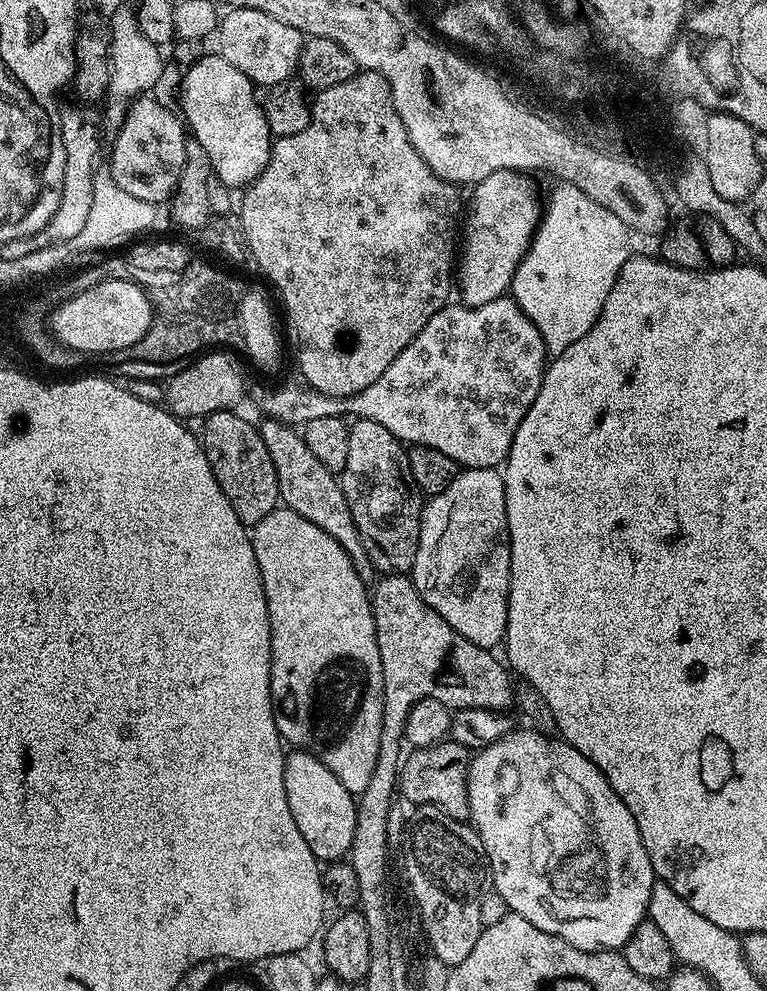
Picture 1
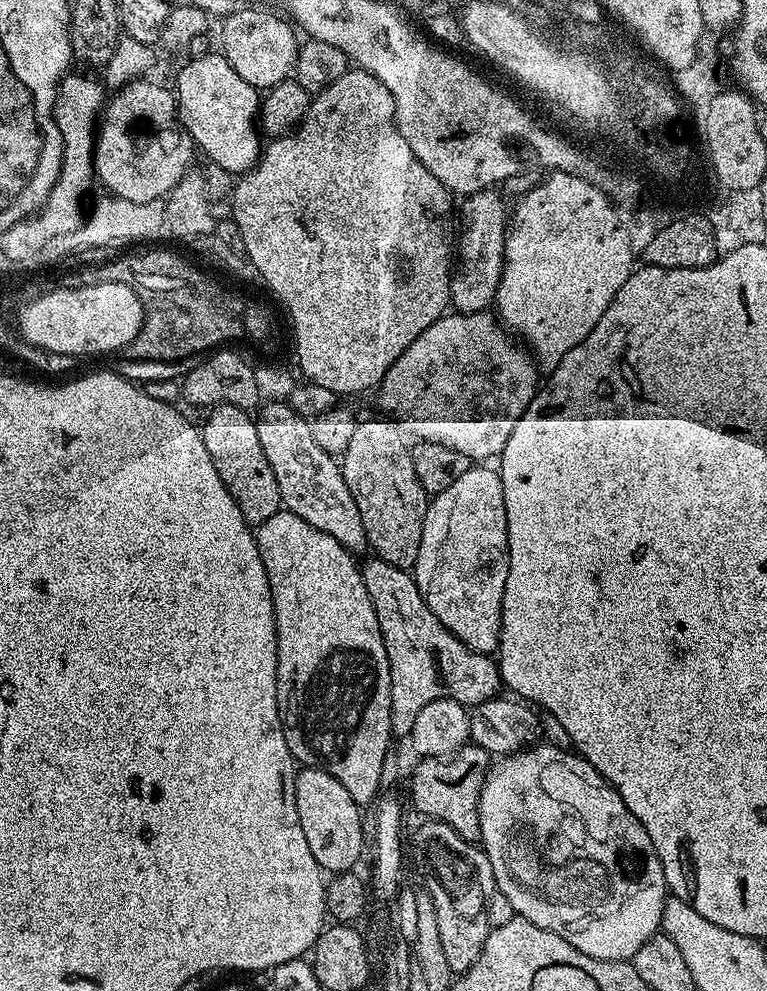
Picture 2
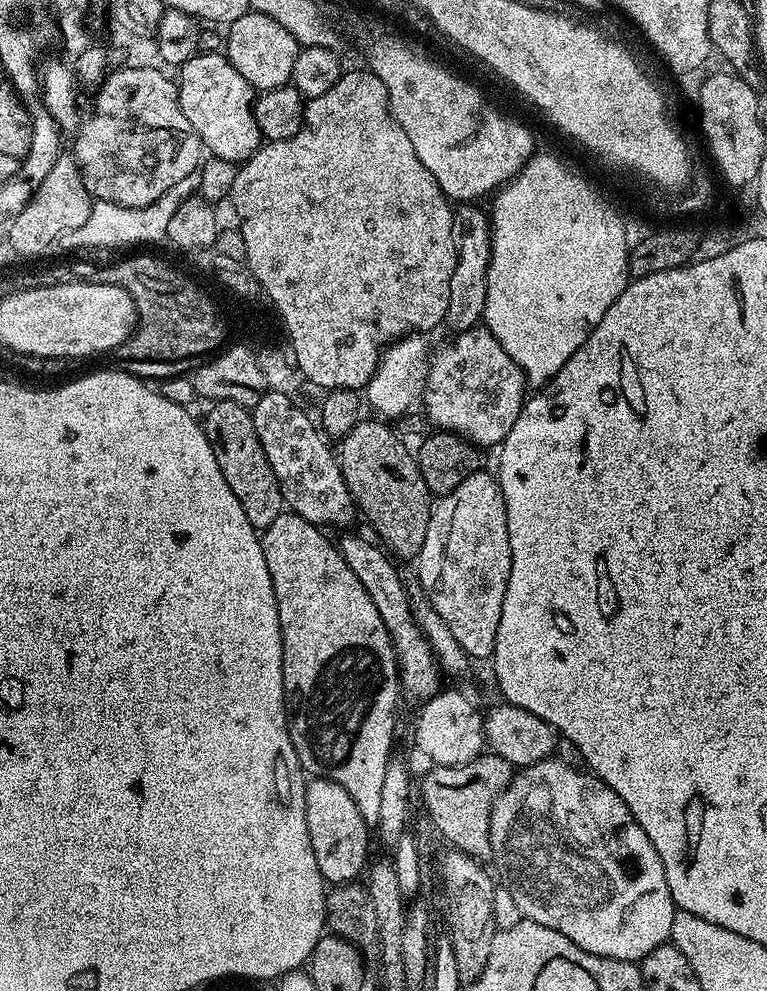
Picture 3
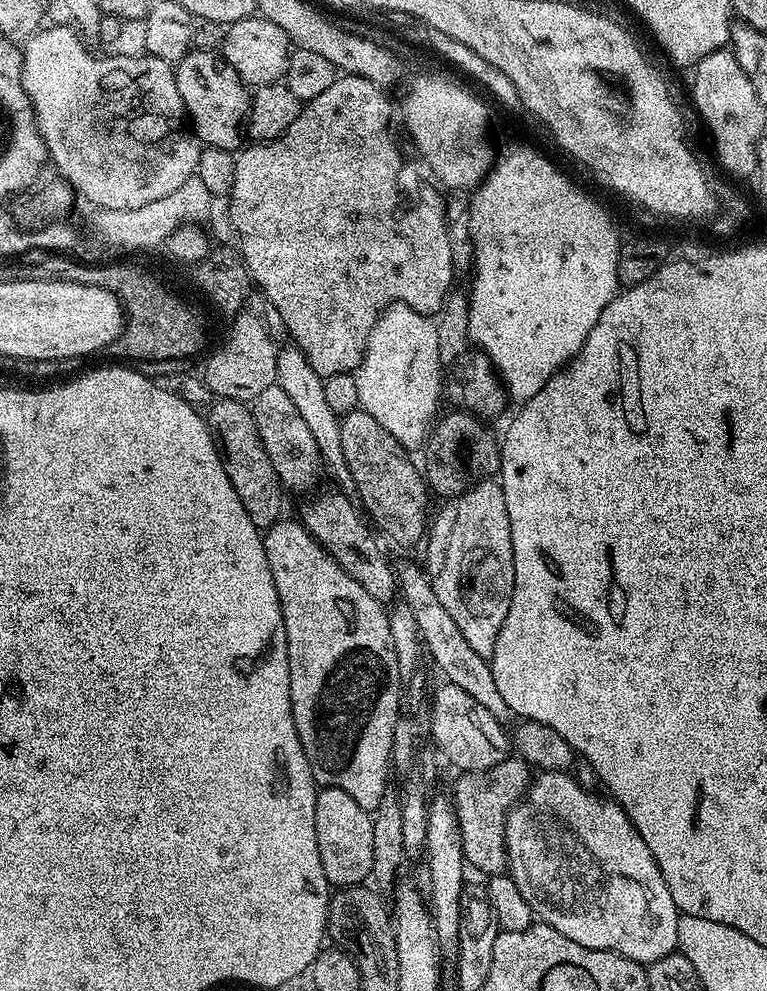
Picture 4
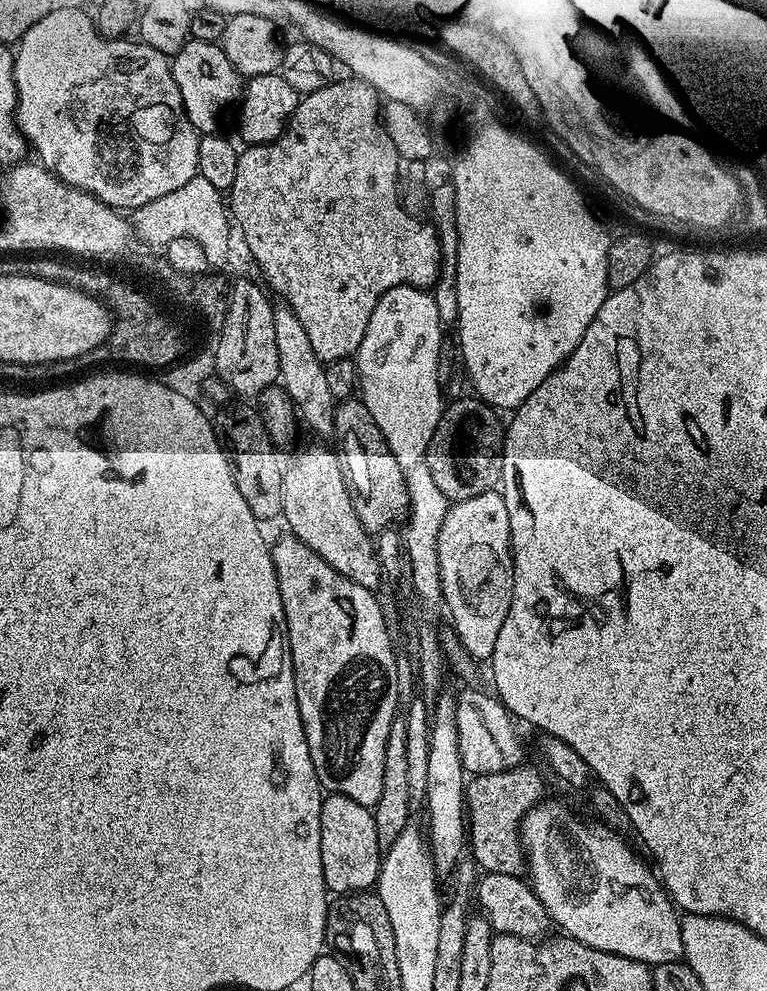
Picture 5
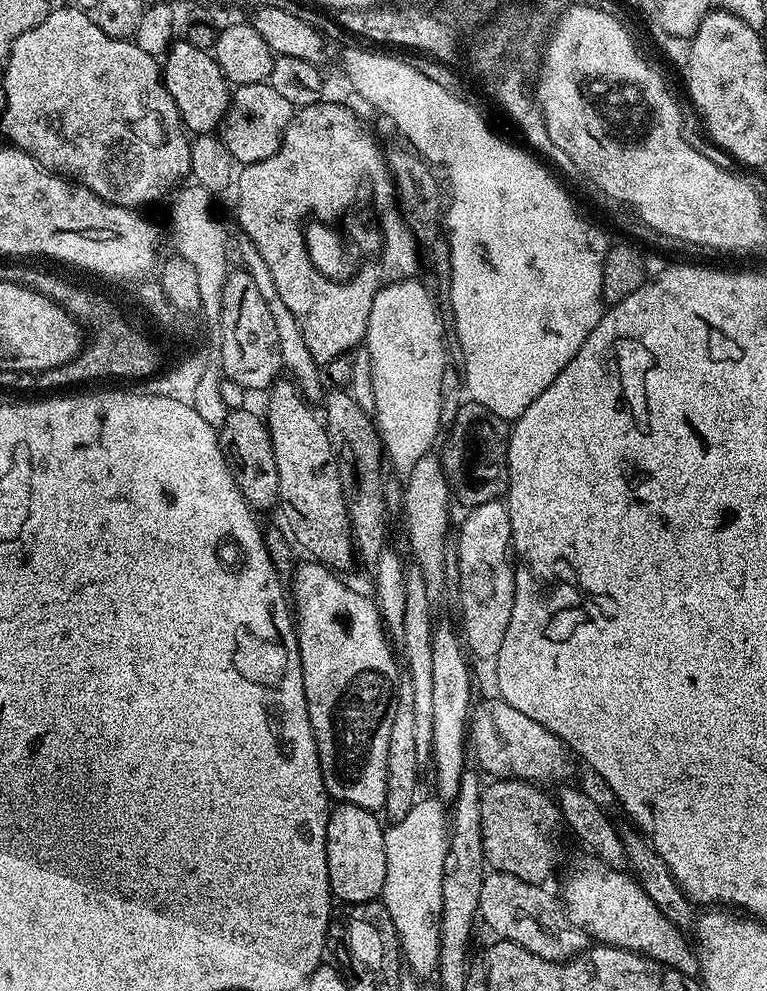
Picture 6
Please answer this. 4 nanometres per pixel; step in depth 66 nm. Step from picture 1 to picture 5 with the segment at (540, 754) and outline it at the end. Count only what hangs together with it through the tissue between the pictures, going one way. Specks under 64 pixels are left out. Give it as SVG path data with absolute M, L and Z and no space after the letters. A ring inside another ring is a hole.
M545 798L536 804L528 813L525 814L524 820L520 823L520 844L524 848L524 858L526 861L526 876L532 885L532 889L538 894L542 906L546 906L548 919L553 925L556 924L561 928L565 937L574 939L580 944L590 946L594 950L602 950L610 954L618 954L622 958L637 960L649 966L674 962L675 960L684 960L684 947L682 946L682 930L680 929L680 916L675 904L672 903L667 892L664 891L664 885L657 873L650 867L649 861L643 855L639 856L634 849L628 845L629 841L618 833L613 832L607 825L601 822L587 824L580 816L575 816L566 805L560 800L551 800Z

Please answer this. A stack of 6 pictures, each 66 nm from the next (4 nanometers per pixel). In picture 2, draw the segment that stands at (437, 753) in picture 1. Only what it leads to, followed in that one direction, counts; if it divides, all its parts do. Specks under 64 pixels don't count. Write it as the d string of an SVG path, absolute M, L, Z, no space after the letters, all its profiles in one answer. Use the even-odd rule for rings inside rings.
M474 743L463 744L451 756L425 756L412 772L412 804L424 818L441 820L458 830L462 838L476 842L480 838L478 802L490 767L490 754Z

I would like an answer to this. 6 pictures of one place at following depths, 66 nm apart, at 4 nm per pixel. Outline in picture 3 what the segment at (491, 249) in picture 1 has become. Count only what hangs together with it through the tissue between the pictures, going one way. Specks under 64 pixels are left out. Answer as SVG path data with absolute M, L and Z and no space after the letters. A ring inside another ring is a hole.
M464 206L461 208L464 208L461 210L459 209L458 216L460 219L460 216L462 219L464 219L464 232L462 228L462 235L459 237L458 240L458 251L456 253L456 265L454 266L454 274L450 274L450 306L446 310L446 314L444 315L444 324L447 325L447 327L453 328L453 333L459 334L462 332L465 332L468 328L475 328L477 325L481 323L482 317L484 315L484 302L485 302L485 296L486 296L486 282L484 279L486 278L486 274L488 273L488 259L490 258L490 250L492 249L492 234L490 231L490 216L487 211L484 212L480 208L476 208L480 206Z

